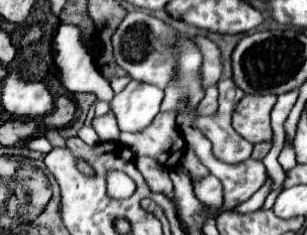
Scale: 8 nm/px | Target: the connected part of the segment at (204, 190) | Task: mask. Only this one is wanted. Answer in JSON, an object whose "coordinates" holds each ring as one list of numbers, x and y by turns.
{"coordinates":[[205,176,201,180,193,180,193,190,195,196,207,204,207,206,221,206,221,198,223,198,223,190,221,190,221,182,215,176]]}

